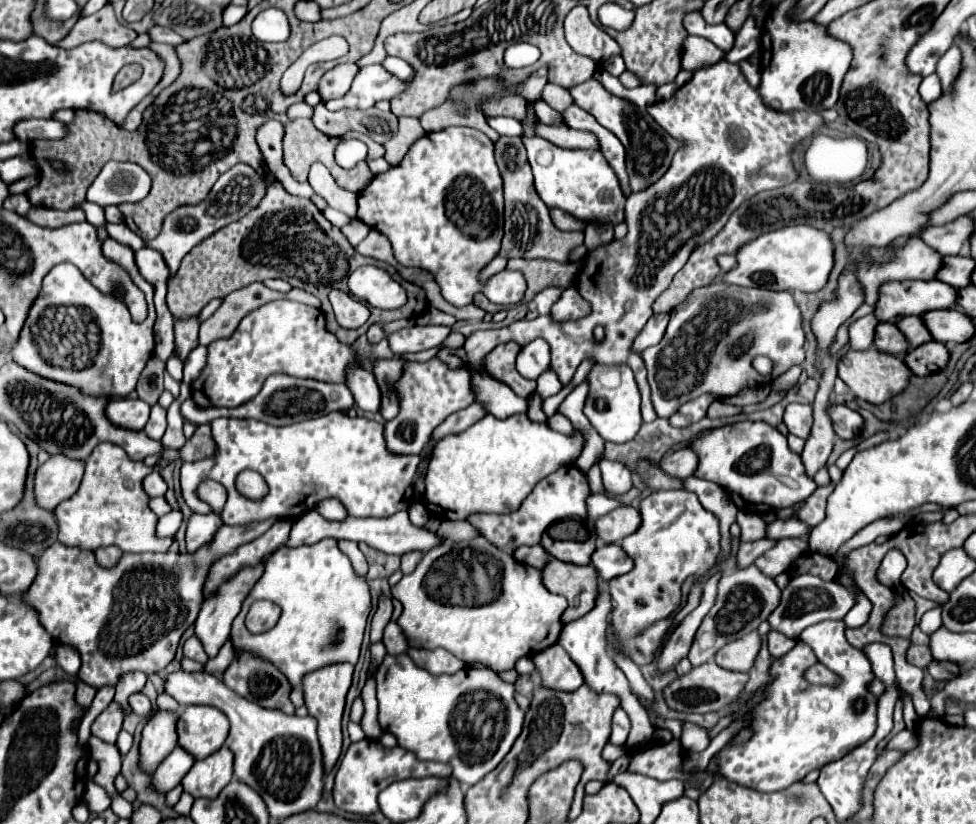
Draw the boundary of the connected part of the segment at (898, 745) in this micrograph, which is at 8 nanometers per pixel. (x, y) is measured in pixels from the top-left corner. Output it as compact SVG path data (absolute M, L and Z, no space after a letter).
M903 729L901 733L897 733L886 746L886 749L897 749L901 753L905 751L911 751L919 745L919 737L915 735L915 731L909 731L909 729Z

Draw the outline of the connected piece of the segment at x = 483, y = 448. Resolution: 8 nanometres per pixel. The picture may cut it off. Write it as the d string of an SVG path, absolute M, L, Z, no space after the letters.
M485 415L461 435L443 437L435 447L425 479L425 501L431 503L429 513L435 513L439 519L467 519L473 513L511 513L521 505L541 477L555 473L561 465L575 463L583 447L585 437L581 431L575 431L575 435L561 435L551 431L547 423L529 421L527 415L511 415L507 419Z

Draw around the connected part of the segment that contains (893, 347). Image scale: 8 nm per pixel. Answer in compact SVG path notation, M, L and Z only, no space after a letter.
M879 323L877 325L877 333L875 333L875 343L873 345L879 351L891 353L891 355L899 355L899 353L905 355L909 351L907 337L893 323Z

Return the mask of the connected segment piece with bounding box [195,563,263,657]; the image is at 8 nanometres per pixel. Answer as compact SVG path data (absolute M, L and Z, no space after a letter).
M263 563L253 569L243 569L243 573L237 573L237 577L233 577L233 581L229 581L229 585L221 587L221 593L217 593L217 597L211 597L211 601L203 601L201 613L195 621L195 637L203 643L203 649L209 657L215 657L219 653L219 649L223 647L223 643L229 639L231 623L237 617L237 613L241 611L243 599L247 597L247 593L255 585L255 581L261 577L261 571L263 571Z

